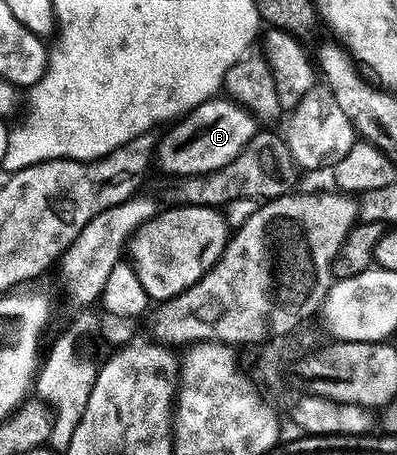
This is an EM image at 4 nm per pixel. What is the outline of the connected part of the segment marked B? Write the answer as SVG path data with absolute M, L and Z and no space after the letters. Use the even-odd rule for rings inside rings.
M211 99L200 103L177 118L156 141L156 165L170 177L187 177L216 171L230 163L245 149L258 132L258 123L246 109L229 99Z

